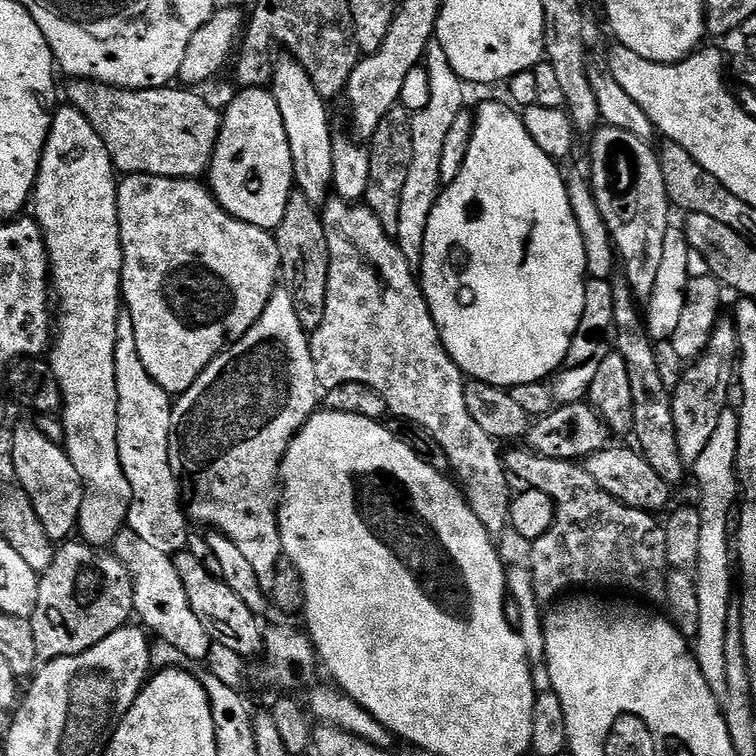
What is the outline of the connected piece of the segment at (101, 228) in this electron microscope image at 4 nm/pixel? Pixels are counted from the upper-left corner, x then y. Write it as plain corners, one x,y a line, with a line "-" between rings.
71,106
57,107
50,126
50,134
48,141
44,147
44,153
40,159
40,169
36,175
36,187
32,193
30,201
31,211
34,213
34,219
40,225
44,241
46,242
46,250
48,251
48,270
50,273
50,284
54,289
54,296
60,299
60,308
58,304
58,331
54,336
54,343
50,349
50,363
54,378
58,378
60,389
64,395
64,406
62,409
62,421
64,425
65,438
62,445
65,452
68,453
70,462
74,462
74,468
78,470
80,479
84,482
84,497
80,506
80,522
78,532
83,543
95,544
97,546
108,546
113,543
116,536
119,535
121,529
125,527
128,519
128,507
132,501
132,491
130,490
130,482
126,478
126,474
120,465
118,458
118,382
114,374
114,346
118,338
118,318
122,311
122,293
120,290
120,275
122,274
122,262
124,255
122,254
122,242
120,241
120,223
118,222
118,198
116,190
118,187
118,173
112,167
112,159
106,150
106,142
102,142
102,138
98,138
98,130
94,130
94,126
90,126
90,122
86,118
86,114
82,114
77,108

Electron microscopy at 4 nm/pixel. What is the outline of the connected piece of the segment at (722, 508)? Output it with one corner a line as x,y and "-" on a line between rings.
725,410
718,418
714,434
702,450
694,465
696,480
700,483
698,507
702,518
702,539
698,542
698,566
694,573
698,590
698,634
694,638
694,655
706,682
717,692
724,694
726,682
726,612
734,593
734,552
730,547
728,515
733,515
738,504
738,473
736,471
736,451
740,441
740,418
735,411

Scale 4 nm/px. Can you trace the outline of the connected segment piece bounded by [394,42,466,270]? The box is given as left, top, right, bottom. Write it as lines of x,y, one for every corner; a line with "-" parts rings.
435,42
429,44
426,53
426,69
429,76
430,100
426,108
411,113
412,137
414,138
414,158
410,158
410,174
406,174
406,186
402,186
402,202
398,202
398,234
395,241
400,245
406,262
412,269
419,269
426,242
426,222
430,222
430,210
434,210
438,189
441,187
439,163
446,134
453,125
454,118
465,111
464,88
461,80
446,58
446,50

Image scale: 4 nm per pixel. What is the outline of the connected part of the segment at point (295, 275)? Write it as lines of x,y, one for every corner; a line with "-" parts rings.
293,191
292,197
286,202
286,214
282,214
282,222
274,229
274,235
280,255
283,287
288,289
298,322
305,332
311,334
322,326
322,314
326,314
326,286
330,270
321,209
314,207
306,199
306,194

